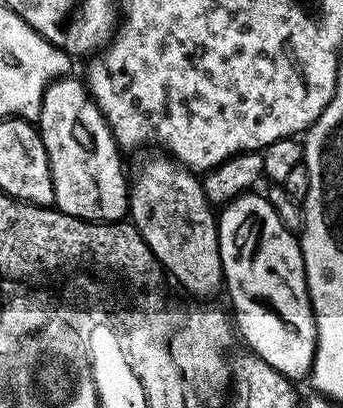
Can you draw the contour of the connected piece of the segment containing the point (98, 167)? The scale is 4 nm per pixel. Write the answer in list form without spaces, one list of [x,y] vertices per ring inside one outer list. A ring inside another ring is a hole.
[[[67,75],[50,82],[42,100],[42,110],[36,118],[36,128],[42,137],[44,151],[48,151],[57,209],[85,221],[121,221],[129,214],[130,190],[128,173],[122,170],[123,154],[114,141],[100,107],[94,102],[94,96],[86,88],[85,80],[78,78],[77,81],[74,75]]]

